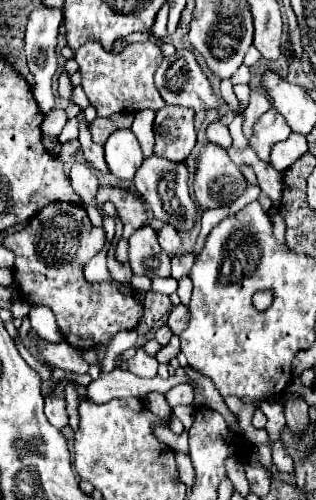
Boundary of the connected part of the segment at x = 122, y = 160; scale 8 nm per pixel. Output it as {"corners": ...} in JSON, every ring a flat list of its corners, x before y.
{"corners":[[117,130,105,142,105,160,109,172,119,180,133,180,143,162,143,150,131,130]]}

